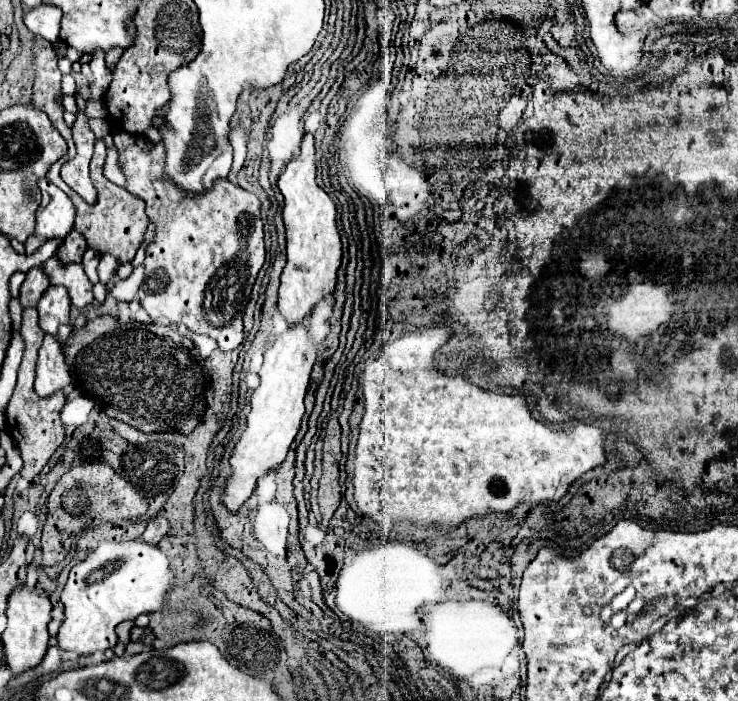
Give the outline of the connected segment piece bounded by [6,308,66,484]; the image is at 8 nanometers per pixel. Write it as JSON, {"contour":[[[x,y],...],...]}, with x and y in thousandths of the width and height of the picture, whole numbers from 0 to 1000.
{"contour":[[[35,439],[30,448],[30,485],[33,485],[33,508],[24,525],[24,545],[19,553],[19,562],[11,573],[8,585],[8,616],[19,625],[22,636],[27,639],[33,665],[27,670],[27,679],[35,682],[41,690],[49,688],[54,670],[65,659],[65,653],[76,645],[76,639],[87,628],[87,605],[81,599],[81,585],[89,576],[87,559],[70,562],[68,568],[51,568],[46,559],[46,525],[49,525],[49,511],[51,511],[51,496],[57,491],[60,474],[51,465],[51,445],[49,439]]]}

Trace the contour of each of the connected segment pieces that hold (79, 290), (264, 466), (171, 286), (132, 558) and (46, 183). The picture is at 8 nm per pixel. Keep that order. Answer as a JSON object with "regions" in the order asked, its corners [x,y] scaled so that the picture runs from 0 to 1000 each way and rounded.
{"regions":[[[[76,365],[62,371],[57,379],[57,388],[68,397],[68,408],[87,408],[95,419],[95,428],[103,439],[114,439],[125,434],[125,405],[119,394],[111,385],[111,377],[89,377],[84,379]]],[[[412,456],[409,462],[385,471],[385,476],[379,476],[369,496],[358,505],[358,516],[350,531],[352,551],[341,559],[333,613],[314,642],[314,673],[301,699],[301,719],[312,733],[320,733],[325,722],[339,710],[352,679],[374,670],[385,659],[396,628],[407,613],[407,599],[412,593],[412,562],[420,545],[428,499],[431,494],[417,482],[417,456]]],[[[206,205],[206,211],[201,217],[192,217],[187,208],[171,208],[168,214],[160,217],[160,234],[165,240],[165,248],[171,251],[171,271],[187,282],[192,282],[198,288],[198,305],[203,311],[203,317],[209,317],[211,322],[211,337],[209,342],[198,351],[198,368],[195,368],[195,385],[198,385],[198,402],[190,408],[190,414],[195,417],[195,422],[187,422],[190,425],[190,434],[192,439],[201,445],[201,451],[206,454],[206,459],[211,456],[228,456],[230,462],[249,462],[255,471],[266,474],[266,476],[282,476],[285,482],[290,482],[298,494],[298,499],[317,499],[320,494],[328,491],[331,485],[331,476],[328,476],[328,448],[331,448],[331,439],[336,434],[336,425],[339,425],[339,417],[341,417],[341,408],[344,408],[344,399],[347,399],[347,391],[350,385],[355,382],[358,377],[358,331],[355,331],[355,314],[352,314],[352,288],[344,277],[328,271],[325,265],[309,260],[306,254],[304,257],[293,257],[287,271],[276,274],[276,277],[268,277],[268,280],[252,280],[247,277],[244,268],[238,268],[233,260],[228,260],[222,251],[220,251],[220,243],[222,243],[222,208],[220,205]]],[[[192,770],[138,773],[117,799],[95,813],[92,830],[81,845],[89,882],[76,904],[79,924],[103,930],[106,936],[122,936],[133,927],[141,930],[154,924],[154,896],[168,884],[184,884],[190,876],[217,870],[233,833],[236,819],[228,810],[228,796],[214,779]]],[[[57,254],[51,265],[60,277],[68,280],[68,285],[60,285],[62,291],[54,291],[49,302],[49,334],[57,337],[60,342],[70,342],[70,340],[84,342],[92,337],[92,331],[100,322],[100,305],[103,305],[100,291],[68,257]]]]}

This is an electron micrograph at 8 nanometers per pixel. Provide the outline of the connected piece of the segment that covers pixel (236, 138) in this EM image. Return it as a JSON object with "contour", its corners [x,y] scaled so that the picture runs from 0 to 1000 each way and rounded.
{"contour":[[[320,180],[312,185],[312,203],[317,208],[317,225],[314,225],[314,245],[312,254],[320,251],[331,234],[333,225],[333,208],[336,208],[336,191],[331,188],[328,180]]]}

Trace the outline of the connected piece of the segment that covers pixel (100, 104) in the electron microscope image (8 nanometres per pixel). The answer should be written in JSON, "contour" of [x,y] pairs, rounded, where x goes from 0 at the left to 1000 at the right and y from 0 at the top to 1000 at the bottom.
{"contour":[[[121,143],[115,154],[115,163],[122,168],[144,168],[146,158],[140,143]]]}

